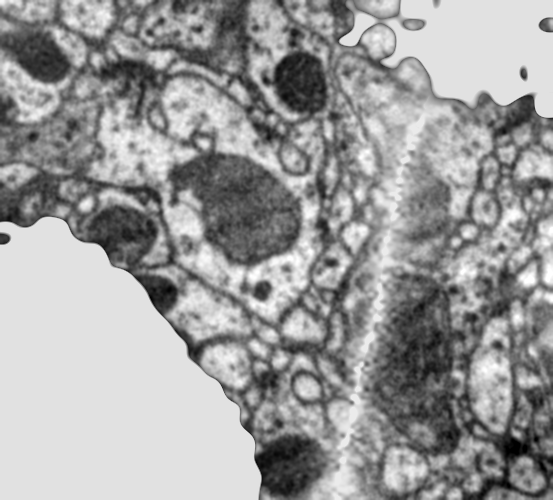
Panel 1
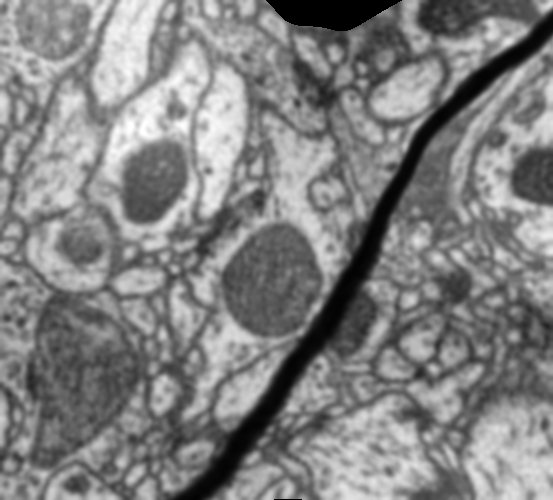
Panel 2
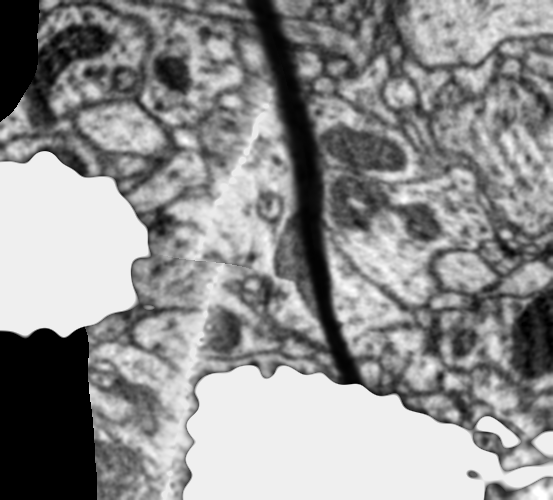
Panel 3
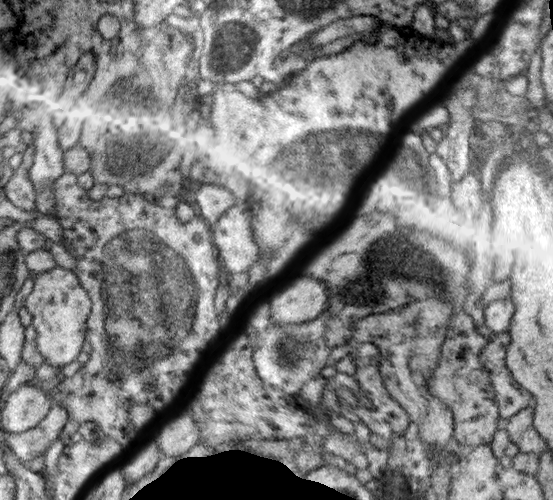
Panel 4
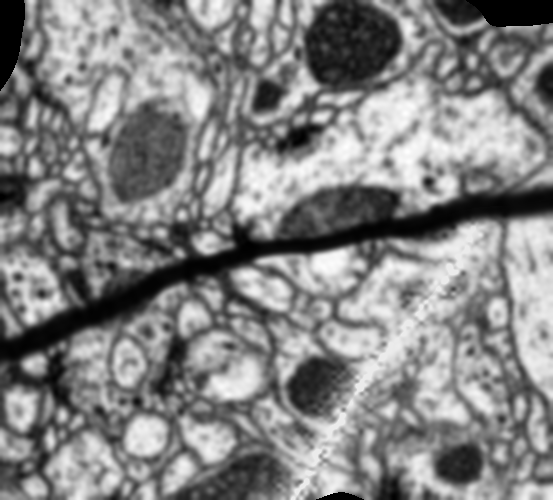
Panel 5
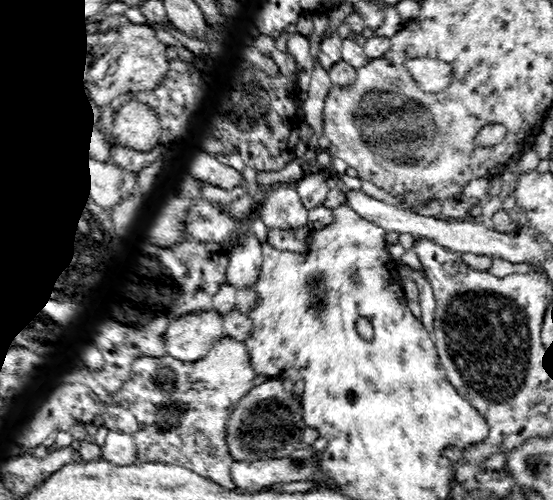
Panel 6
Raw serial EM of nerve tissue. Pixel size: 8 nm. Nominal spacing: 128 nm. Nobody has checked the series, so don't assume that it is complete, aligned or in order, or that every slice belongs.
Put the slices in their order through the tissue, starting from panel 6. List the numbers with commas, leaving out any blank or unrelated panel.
6, 5, 4, 1, 3, 2

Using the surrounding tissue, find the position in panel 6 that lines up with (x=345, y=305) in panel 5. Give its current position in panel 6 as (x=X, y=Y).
(x=223, y=324)

